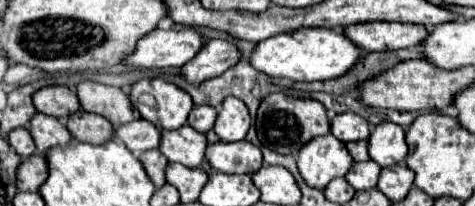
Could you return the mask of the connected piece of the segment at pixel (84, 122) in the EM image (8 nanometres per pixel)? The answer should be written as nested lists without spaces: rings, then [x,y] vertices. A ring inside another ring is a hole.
[[[84,110],[70,116],[66,128],[76,140],[88,142],[88,144],[94,144],[94,146],[100,146],[100,144],[114,138],[114,126],[104,116],[88,114]]]

